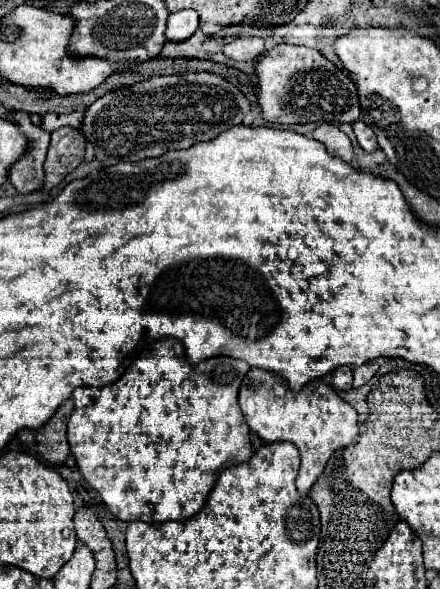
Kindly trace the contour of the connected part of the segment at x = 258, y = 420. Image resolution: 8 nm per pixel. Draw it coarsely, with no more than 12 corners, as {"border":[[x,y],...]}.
{"border":[[250,368],[240,408],[264,442],[292,442],[306,496],[358,416],[332,386],[300,392]]}

